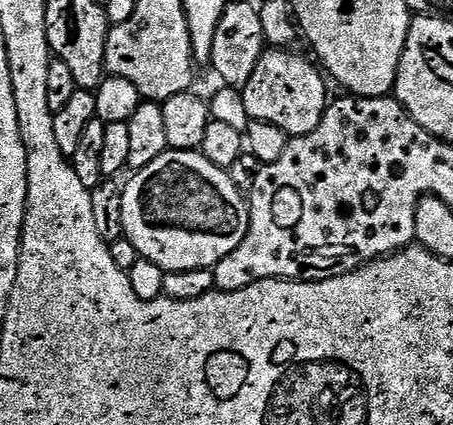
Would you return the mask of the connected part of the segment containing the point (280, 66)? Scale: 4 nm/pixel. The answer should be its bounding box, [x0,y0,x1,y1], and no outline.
[240,49,327,137]

